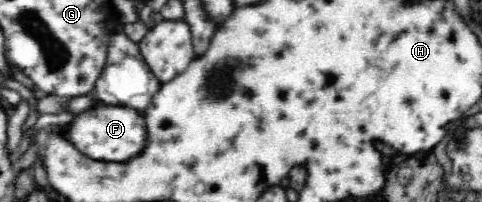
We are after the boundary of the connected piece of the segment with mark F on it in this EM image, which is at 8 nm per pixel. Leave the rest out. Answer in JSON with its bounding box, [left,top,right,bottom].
[66,104,149,162]

